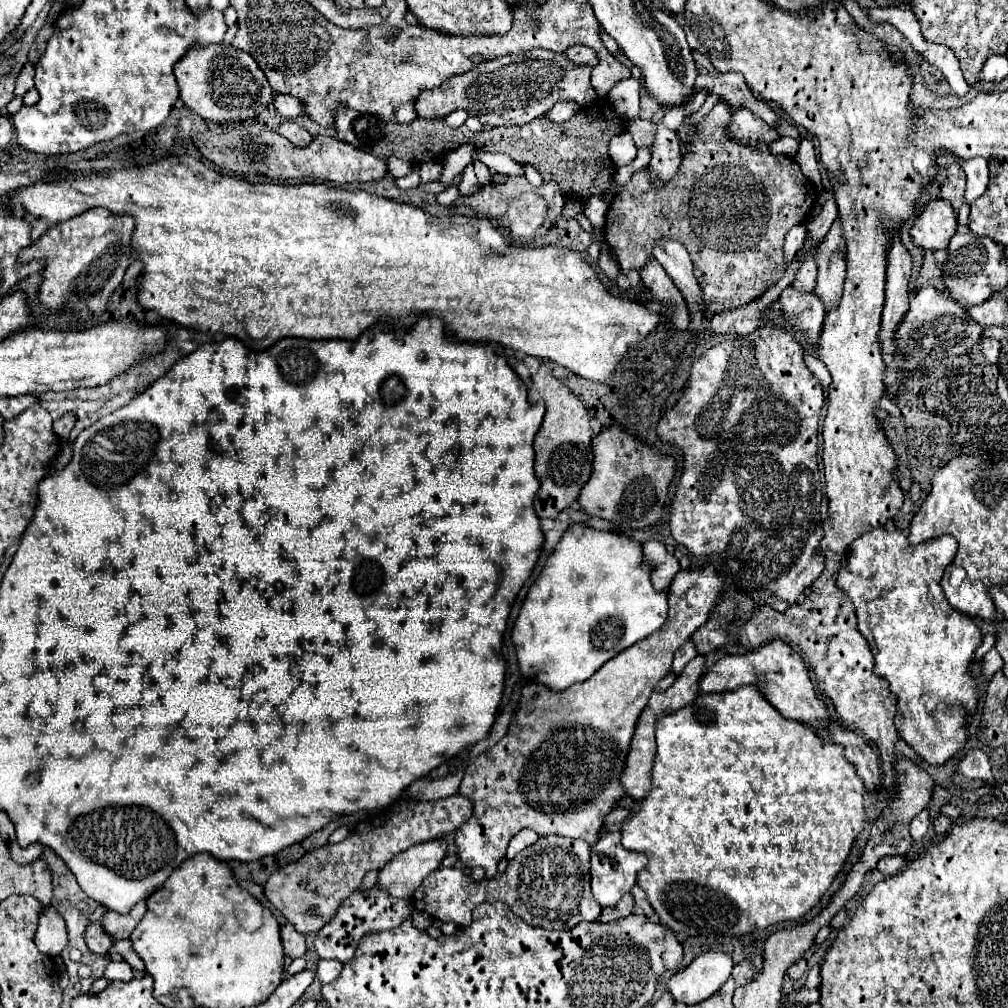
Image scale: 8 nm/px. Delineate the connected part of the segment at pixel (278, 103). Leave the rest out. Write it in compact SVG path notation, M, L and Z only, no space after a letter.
M276 94L276 96L274 96L274 106L278 108L278 112L280 112L286 120L294 120L294 118L304 116L304 114L302 114L304 102L300 102L298 98L292 98L292 96L288 96L288 94Z

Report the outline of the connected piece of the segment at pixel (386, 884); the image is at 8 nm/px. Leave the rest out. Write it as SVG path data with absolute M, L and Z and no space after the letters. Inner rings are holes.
M430 840L400 852L378 874L378 888L388 890L392 898L410 898L420 882L434 872L446 854L444 840Z

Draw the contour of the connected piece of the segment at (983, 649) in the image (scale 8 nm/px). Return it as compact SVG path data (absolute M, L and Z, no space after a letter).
M984 630L984 636L982 636L982 644L978 646L978 650L976 650L976 654L974 654L974 662L980 662L982 660L982 656L990 650L994 646L994 634L988 630Z

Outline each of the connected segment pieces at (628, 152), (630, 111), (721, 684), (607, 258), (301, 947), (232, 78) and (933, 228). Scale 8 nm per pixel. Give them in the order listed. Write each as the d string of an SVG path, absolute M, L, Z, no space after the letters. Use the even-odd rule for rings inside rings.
M622 132L610 140L610 156L614 162L620 162L620 166L630 164L637 155L637 148L634 146L634 140L628 132Z
M628 78L618 82L610 92L608 92L608 104L612 106L612 110L630 120L638 116L638 104L640 104L640 80Z
M778 638L756 650L748 650L744 654L726 654L724 658L720 658L700 678L700 692L702 694L726 692L726 690L736 690L740 686L748 686L748 684L756 686L764 694L764 698L786 718L798 720L814 730L828 722L826 704L816 696L806 664L802 662L800 654L790 644Z
M600 249L599 267L604 271L610 281L615 282L620 268L609 249Z
M290 922L282 928L282 944L284 944L284 954L292 960L304 956L304 952L306 952L304 936L300 932L296 932L296 928Z
M226 44L190 50L174 66L174 74L180 86L180 100L202 120L214 124L258 122L260 116L272 106L272 94L276 94L254 58Z
M946 200L928 202L916 216L910 236L922 250L942 250L956 232L956 214Z

